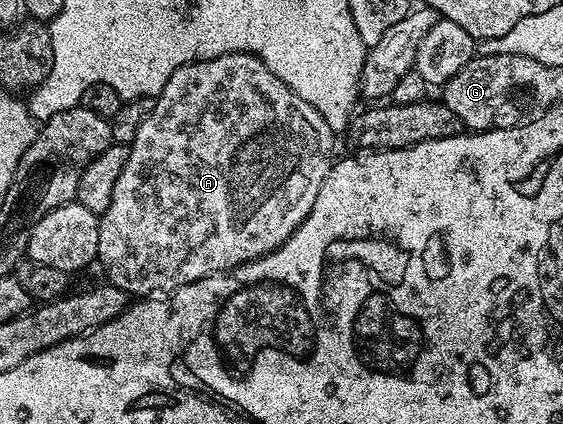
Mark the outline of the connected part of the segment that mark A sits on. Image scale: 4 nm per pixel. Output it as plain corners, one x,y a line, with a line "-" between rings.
224,53
179,67
171,79
167,79
163,91
154,100
152,111
147,119
143,119
143,127
135,131
135,139
129,146
127,167
123,167
115,182
115,191
111,191
111,207
107,207
107,211
99,217
101,226
97,255
100,264
105,264
108,284
119,287
137,299
145,299
150,295
168,295
174,289
199,279
207,279
216,273
227,273
278,249
297,230
299,223
307,219
311,203
315,203
315,195
319,195
319,187
323,187
323,179
327,179
327,171
335,160
333,141
335,135
327,127
323,115
319,115
311,103
303,103
303,99
299,99
299,95
295,95
295,91
291,91
283,79
275,76
260,57
254,57
251,53

